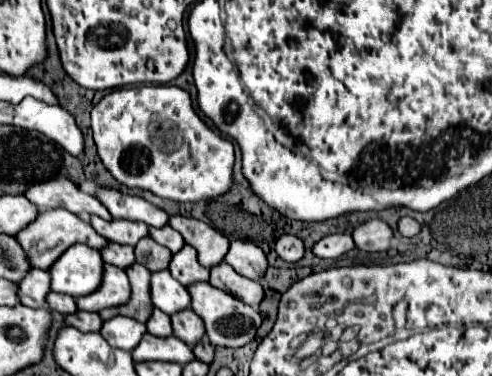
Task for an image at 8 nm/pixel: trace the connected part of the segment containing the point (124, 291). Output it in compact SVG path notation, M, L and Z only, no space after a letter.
M105 265L103 273L103 287L95 291L95 295L85 295L83 299L77 299L79 309L83 311L101 311L107 307L119 307L129 303L131 299L131 285L127 279L127 273L119 267Z

